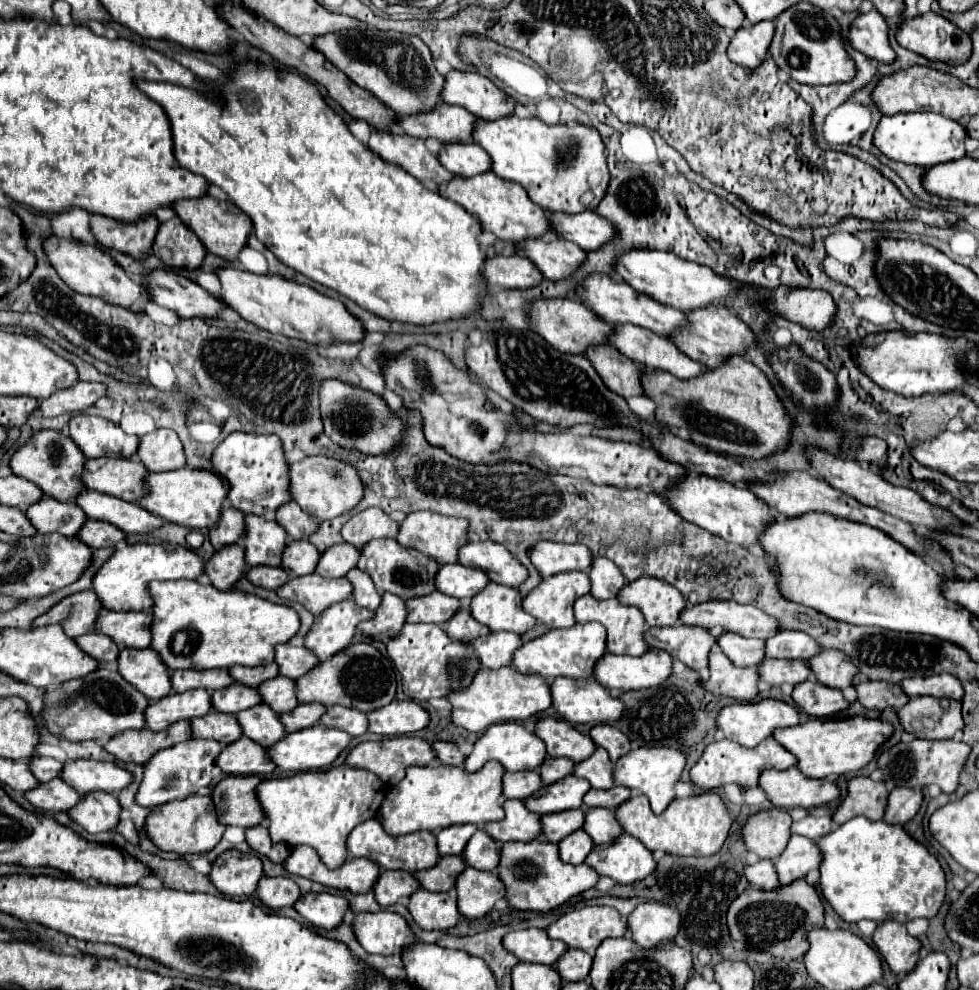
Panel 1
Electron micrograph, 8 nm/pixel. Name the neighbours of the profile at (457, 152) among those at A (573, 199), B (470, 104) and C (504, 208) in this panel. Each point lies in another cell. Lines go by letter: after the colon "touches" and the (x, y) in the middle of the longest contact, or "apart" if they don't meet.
A: touches (485, 151)
B: apart
C: touches (471, 176)

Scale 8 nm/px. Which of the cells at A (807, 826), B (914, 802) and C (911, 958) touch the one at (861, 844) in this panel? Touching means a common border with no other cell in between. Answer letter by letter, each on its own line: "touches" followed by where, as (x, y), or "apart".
A: touches (825, 834)
B: touches (893, 823)
C: touches (892, 921)

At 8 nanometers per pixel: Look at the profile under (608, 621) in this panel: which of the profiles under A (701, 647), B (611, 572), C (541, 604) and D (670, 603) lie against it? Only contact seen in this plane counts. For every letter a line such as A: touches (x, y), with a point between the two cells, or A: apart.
A: touches (645, 640)
B: touches (601, 599)
C: touches (573, 606)
D: touches (634, 606)

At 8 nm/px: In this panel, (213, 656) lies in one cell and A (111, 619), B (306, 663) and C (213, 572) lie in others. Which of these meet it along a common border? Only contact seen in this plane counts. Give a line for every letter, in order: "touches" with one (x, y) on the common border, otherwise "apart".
A: touches (150, 628)
B: touches (274, 649)
C: touches (220, 589)

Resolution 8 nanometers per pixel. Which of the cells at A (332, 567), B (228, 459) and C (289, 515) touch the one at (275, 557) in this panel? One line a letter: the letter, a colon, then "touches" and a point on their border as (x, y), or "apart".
A: apart
B: touches (260, 516)
C: touches (283, 527)

